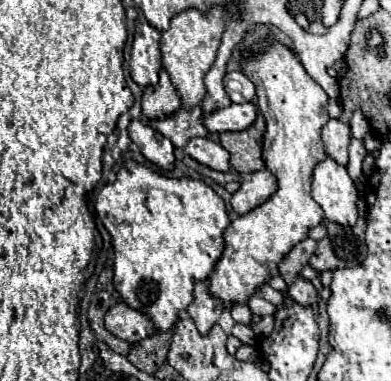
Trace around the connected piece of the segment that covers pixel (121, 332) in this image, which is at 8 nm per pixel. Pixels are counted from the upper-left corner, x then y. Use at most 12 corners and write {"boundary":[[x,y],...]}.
{"boundary":[[119,302],[105,314],[105,328],[141,342],[153,334],[151,320]]}

